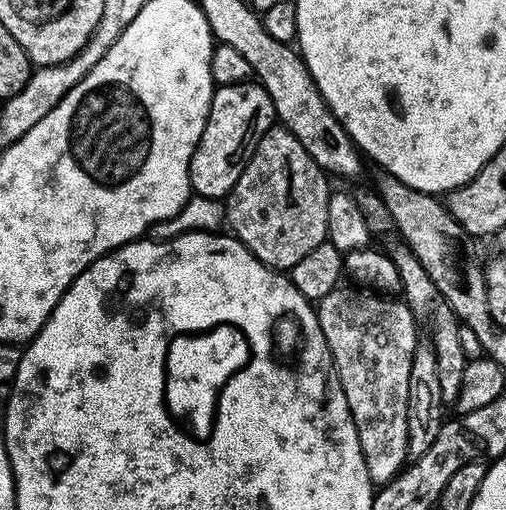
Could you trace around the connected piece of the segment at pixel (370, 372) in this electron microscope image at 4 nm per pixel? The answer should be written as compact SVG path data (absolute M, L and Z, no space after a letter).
M340 285L329 296L319 299L317 313L321 332L329 344L331 359L335 361L335 374L339 377L357 436L361 440L361 452L365 456L365 468L376 487L384 486L399 475L408 459L407 437L409 436L409 376L413 368L413 352L417 335L415 313L407 303L395 296L378 292L364 292L350 285Z

